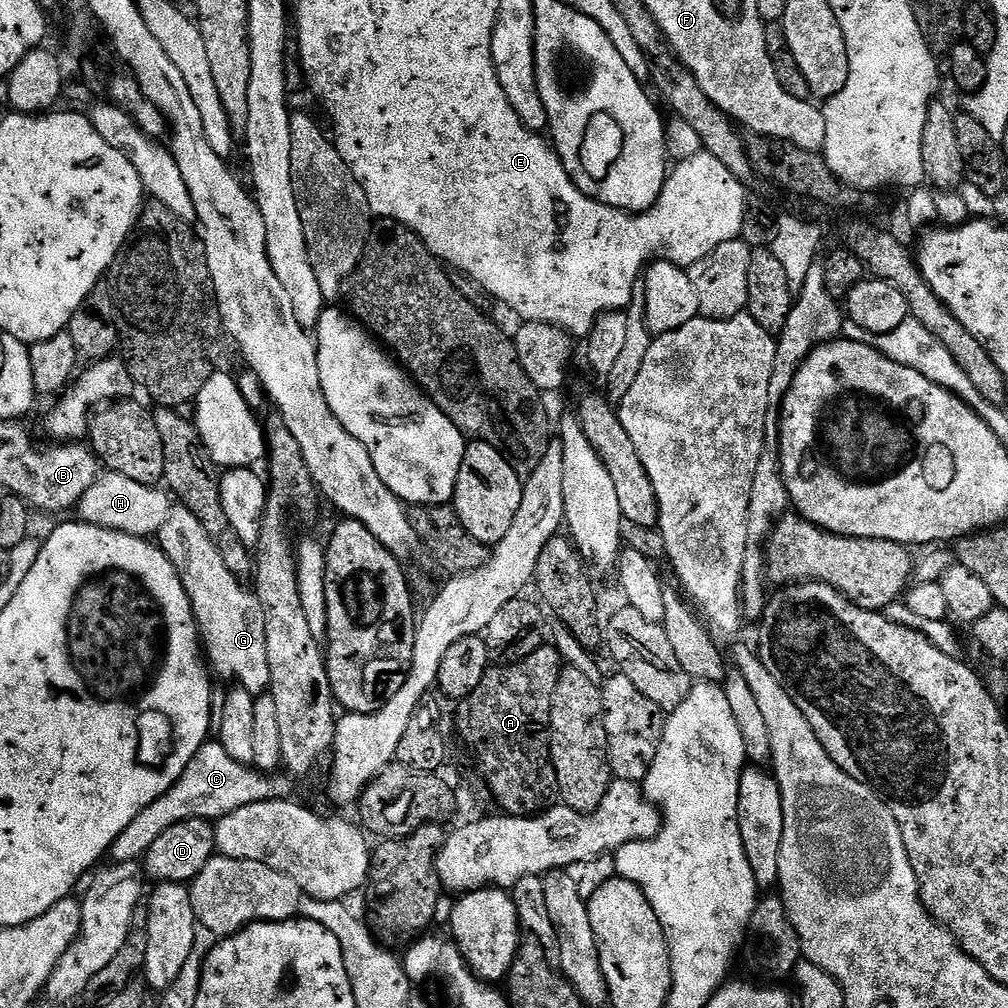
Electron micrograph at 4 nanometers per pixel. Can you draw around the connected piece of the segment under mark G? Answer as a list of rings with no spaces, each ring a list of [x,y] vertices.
[[[183,506],[172,509],[172,518],[158,533],[158,546],[170,558],[186,594],[206,653],[207,663],[217,677],[236,680],[239,687],[253,694],[271,689],[270,658],[266,650],[266,614],[255,591],[243,588],[241,577],[235,576],[222,562],[209,534],[198,518]]]

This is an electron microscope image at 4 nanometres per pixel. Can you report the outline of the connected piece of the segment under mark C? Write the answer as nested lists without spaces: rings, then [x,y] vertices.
[[[205,742],[190,758],[190,766],[182,770],[182,778],[162,794],[118,838],[114,841],[110,849],[110,856],[115,863],[125,864],[131,860],[139,861],[148,853],[150,846],[154,846],[157,838],[162,838],[170,826],[178,822],[187,820],[211,820],[213,822],[226,814],[234,814],[234,810],[242,810],[242,806],[250,806],[254,802],[266,802],[267,800],[282,800],[293,795],[293,781],[287,775],[269,774],[261,772],[255,767],[238,762],[230,758],[219,742]]]

